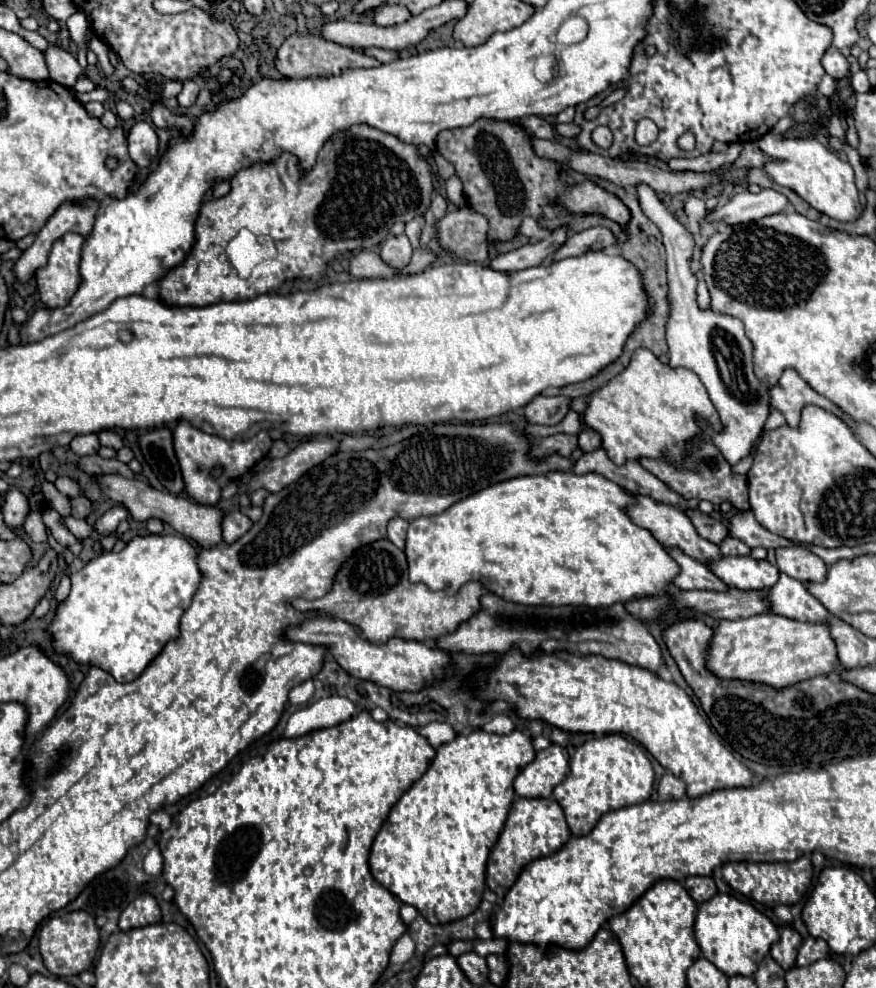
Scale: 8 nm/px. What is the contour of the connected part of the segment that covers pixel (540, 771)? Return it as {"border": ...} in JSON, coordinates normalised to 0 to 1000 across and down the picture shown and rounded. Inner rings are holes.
{"border":[[[628,754],[612,762],[612,768],[600,774],[587,790],[594,807],[628,807],[632,797],[648,784],[648,760],[639,754]]]}

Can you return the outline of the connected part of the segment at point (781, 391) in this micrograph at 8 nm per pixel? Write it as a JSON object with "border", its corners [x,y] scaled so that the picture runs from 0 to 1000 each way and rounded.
{"border":[[[897,373],[888,384],[888,388],[877,394],[877,398],[879,398],[879,412],[888,414],[902,432],[911,430],[913,416],[918,410],[934,410],[961,422],[959,412],[954,412],[947,404],[932,398],[906,373]]]}

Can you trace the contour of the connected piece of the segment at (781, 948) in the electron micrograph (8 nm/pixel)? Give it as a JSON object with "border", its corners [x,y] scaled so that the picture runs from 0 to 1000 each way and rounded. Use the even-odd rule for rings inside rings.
{"border":[[[895,938],[890,944],[890,950],[881,956],[881,969],[895,979],[902,981],[909,973],[909,965],[916,956],[916,948],[906,938]]]}

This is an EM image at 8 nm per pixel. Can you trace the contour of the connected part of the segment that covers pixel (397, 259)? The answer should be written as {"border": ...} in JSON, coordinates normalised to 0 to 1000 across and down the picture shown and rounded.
{"border":[[[450,238],[443,240],[434,250],[434,260],[441,264],[441,268],[450,268],[450,272],[459,272],[459,268],[468,266],[470,250],[463,238]]]}

